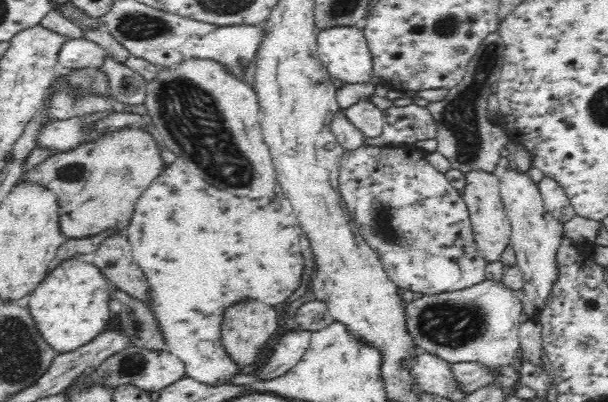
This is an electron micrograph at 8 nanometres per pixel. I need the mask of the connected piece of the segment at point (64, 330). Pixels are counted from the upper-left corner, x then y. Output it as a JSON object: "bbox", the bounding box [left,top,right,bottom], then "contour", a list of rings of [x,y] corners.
{"bbox":[28,257,115,354],"contour":[[[72,257],[62,261],[58,269],[55,268],[33,288],[28,307],[39,332],[61,354],[89,344],[108,331],[110,320],[115,318],[109,307],[111,291],[110,281],[97,265]]]}

